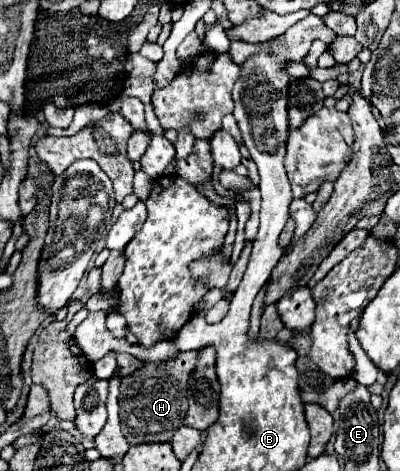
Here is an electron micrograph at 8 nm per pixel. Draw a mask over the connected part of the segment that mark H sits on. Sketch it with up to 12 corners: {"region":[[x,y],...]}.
{"region":[[198,351],[120,383],[130,445],[170,443],[188,411]]}

